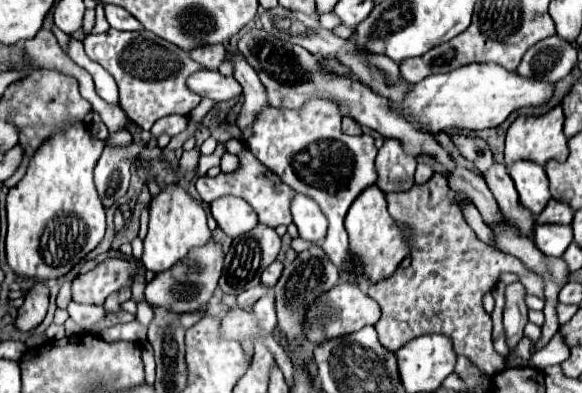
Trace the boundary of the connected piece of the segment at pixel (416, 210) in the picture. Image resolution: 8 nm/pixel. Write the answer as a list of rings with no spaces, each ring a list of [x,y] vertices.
[[[434,174],[426,184],[412,186],[410,192],[386,196],[388,212],[402,228],[410,244],[410,268],[398,268],[394,276],[368,286],[368,296],[378,302],[382,316],[374,326],[380,342],[396,352],[400,346],[422,334],[446,334],[454,340],[454,350],[470,358],[484,374],[494,376],[506,368],[504,358],[492,344],[492,320],[482,308],[482,294],[492,290],[500,272],[512,272],[524,284],[526,292],[544,298],[544,282],[540,276],[522,268],[522,262],[498,252],[482,242],[466,224],[462,210],[454,204],[458,194],[448,188],[446,174]]]

